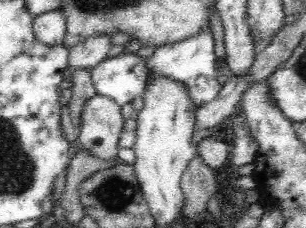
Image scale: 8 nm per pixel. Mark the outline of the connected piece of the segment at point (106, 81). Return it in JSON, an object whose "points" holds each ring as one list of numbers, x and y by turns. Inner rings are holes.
{"points":[[124,52,106,57,91,70,91,77,97,94,110,97,123,107,135,97,143,96,148,82,146,59]]}

